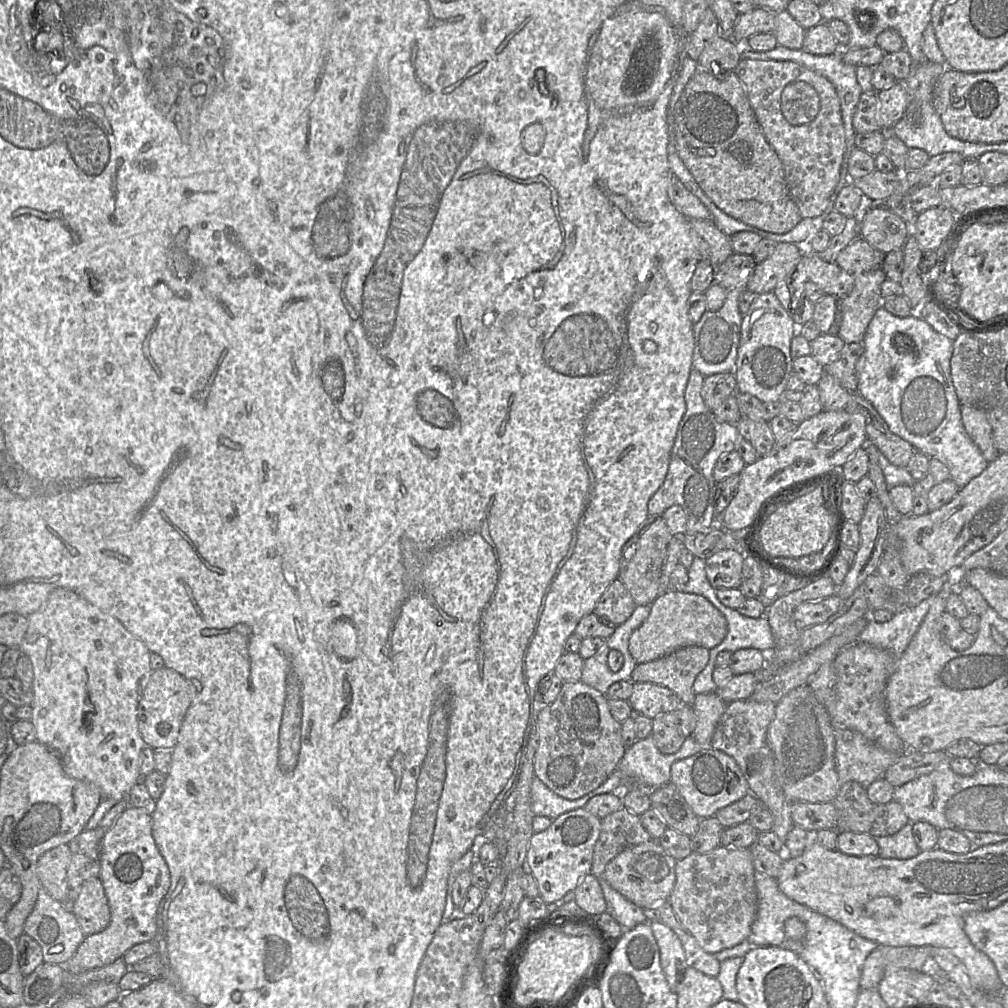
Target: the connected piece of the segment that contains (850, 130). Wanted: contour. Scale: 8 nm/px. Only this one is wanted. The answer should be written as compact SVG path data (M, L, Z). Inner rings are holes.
M777 46L774 50L769 52L755 52L749 49L742 49L741 51L741 59L750 59L750 60L761 60L761 61L790 61L798 63L805 68L812 70L823 77L825 77L830 83L834 86L836 93L840 100L841 106L841 115L843 126L845 130L845 139L846 139L846 151L844 154L843 164L840 171L840 179L839 182L832 194L832 201L834 200L838 193L841 191L843 187L847 185L847 172L848 172L848 161L851 155L851 152L856 148L855 146L855 135L856 131L853 127L853 115L856 110L856 106L859 102L860 96L863 93L856 77L855 67L846 64L841 58L841 52L832 55L812 55L803 50L791 50L782 46Z

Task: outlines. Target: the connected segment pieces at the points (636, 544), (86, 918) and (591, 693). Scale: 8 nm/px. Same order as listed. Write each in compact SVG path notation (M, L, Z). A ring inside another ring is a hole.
M649 515L638 531L622 548L618 579L630 592L637 606L650 606L662 593L661 577L665 564L667 549L673 535L661 515Z
M100 877L86 880L70 910L76 916L86 936L105 930L110 924L111 911Z
M581 681L564 683L556 700L539 707L535 728L538 746L534 755L534 774L555 794L576 800L598 788L615 770L627 750L621 737L621 724L611 714L608 699L598 690Z

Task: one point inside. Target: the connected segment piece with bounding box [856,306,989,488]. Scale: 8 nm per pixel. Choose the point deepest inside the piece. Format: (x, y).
(905, 372)

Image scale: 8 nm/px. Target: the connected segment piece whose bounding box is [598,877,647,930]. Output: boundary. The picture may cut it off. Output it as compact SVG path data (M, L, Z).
M602 877L598 879L606 901L606 911L624 930L630 930L647 921L642 908L614 890Z

